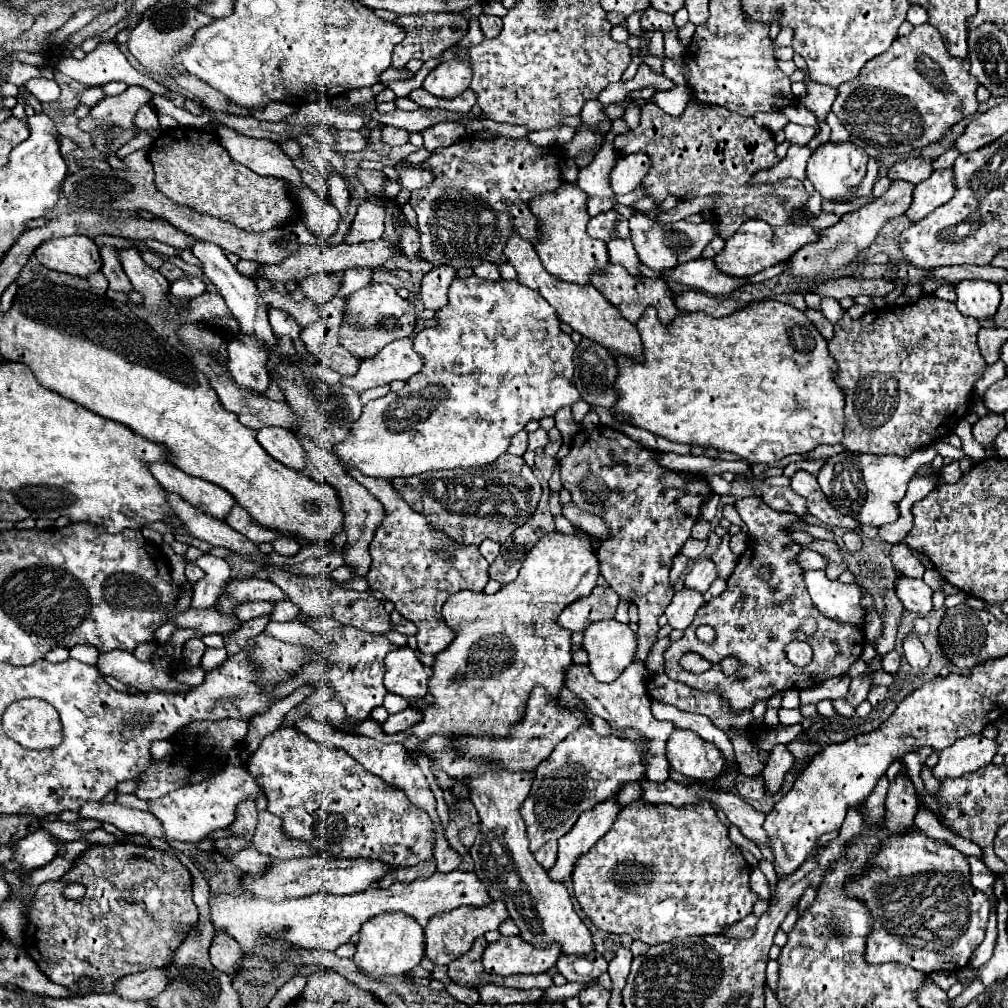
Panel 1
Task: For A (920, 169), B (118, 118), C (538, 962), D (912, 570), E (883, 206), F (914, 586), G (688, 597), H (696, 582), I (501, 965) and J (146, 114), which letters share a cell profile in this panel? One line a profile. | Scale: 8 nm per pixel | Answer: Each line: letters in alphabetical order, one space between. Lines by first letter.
A
B
C I
D
E
F
G
H
J

